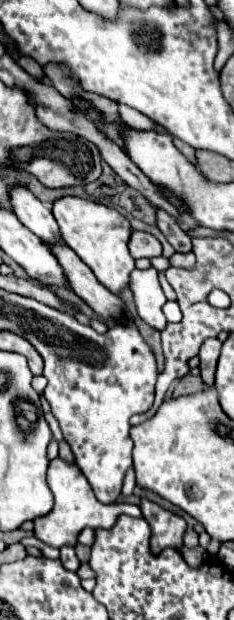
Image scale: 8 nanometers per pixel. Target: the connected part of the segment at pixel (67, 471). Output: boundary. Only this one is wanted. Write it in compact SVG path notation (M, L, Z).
M56 458L50 462L48 466L48 488L54 494L54 508L50 514L42 516L42 520L34 522L34 534L36 538L40 538L42 542L54 546L54 548L62 548L62 546L76 546L78 544L78 534L90 526L90 528L112 528L116 524L116 518L120 514L128 514L128 516L140 516L140 508L136 504L102 504L96 500L88 480L82 476L80 468L76 468L74 464L66 464L64 460Z

